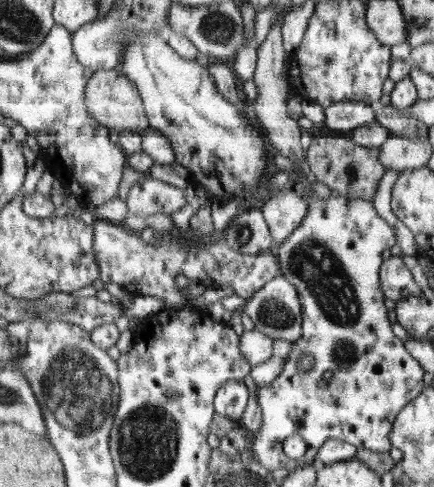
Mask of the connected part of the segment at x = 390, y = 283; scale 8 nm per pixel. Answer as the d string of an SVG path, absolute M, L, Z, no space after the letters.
M390 257L379 268L381 289L388 300L398 301L417 291L410 270L404 265L402 257Z

